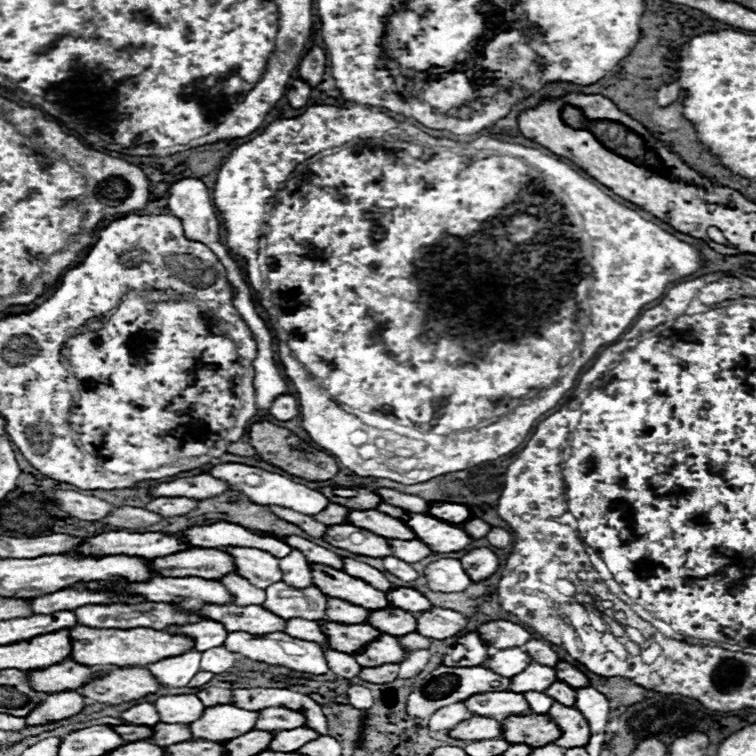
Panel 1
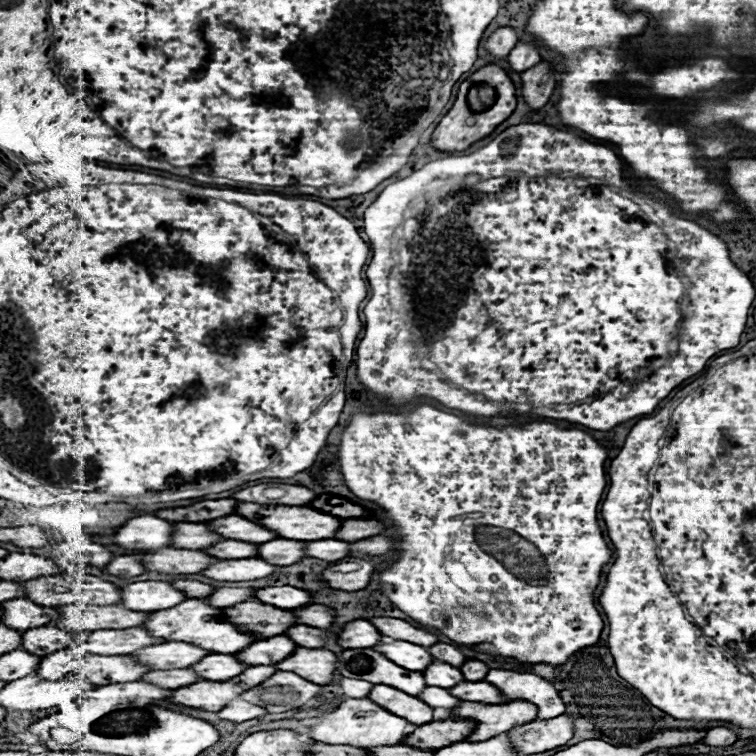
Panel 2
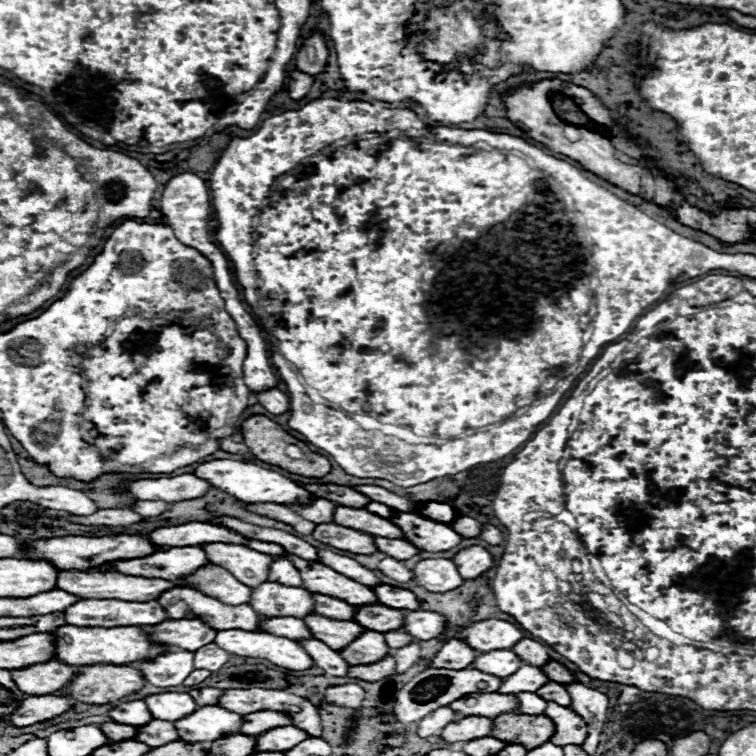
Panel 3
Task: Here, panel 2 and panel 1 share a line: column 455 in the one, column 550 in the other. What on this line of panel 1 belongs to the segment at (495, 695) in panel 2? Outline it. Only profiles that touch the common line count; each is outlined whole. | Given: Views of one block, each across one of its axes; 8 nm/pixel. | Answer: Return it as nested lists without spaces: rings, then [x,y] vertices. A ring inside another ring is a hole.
[[[556,682],[556,684],[552,684],[552,688],[546,690],[546,694],[552,696],[556,702],[560,702],[564,706],[574,706],[576,704],[576,690],[568,684]]]

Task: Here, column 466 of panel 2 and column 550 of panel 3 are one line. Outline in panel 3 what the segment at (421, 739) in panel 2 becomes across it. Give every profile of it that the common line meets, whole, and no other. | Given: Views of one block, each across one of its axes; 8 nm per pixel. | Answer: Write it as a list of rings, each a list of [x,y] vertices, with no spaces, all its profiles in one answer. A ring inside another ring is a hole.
[[[500,714],[492,720],[492,736],[512,744],[524,744],[532,750],[552,736],[554,724],[548,716],[528,716],[528,714]]]

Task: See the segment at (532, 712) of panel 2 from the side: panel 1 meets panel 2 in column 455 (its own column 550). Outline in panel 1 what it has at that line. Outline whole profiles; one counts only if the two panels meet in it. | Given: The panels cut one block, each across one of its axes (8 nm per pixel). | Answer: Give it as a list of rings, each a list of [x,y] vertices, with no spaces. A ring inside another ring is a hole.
[[[556,702],[548,710],[548,716],[562,730],[560,740],[556,740],[554,744],[560,744],[560,748],[584,748],[588,744],[590,728],[580,710],[576,710],[574,706],[568,708],[568,706]]]

